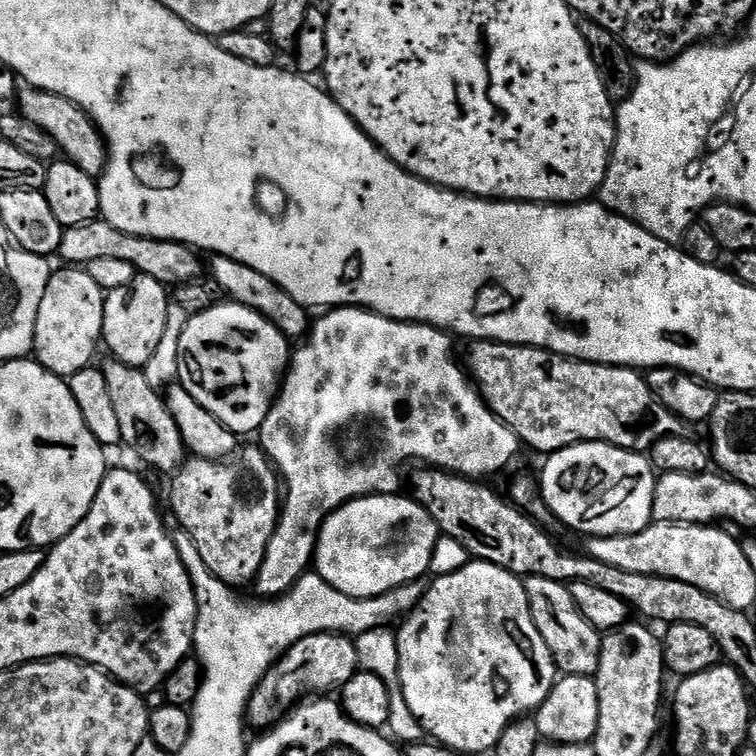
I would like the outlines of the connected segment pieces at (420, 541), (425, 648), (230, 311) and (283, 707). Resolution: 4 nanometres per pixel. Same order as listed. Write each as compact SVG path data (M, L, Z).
M407 495L363 496L343 504L337 512L324 517L320 537L316 540L314 568L334 590L354 599L372 599L403 584L414 582L420 575L429 574L430 560L441 535L434 518L430 518L426 509Z
M473 559L468 564L458 569L456 573L438 576L433 579L428 592L413 610L403 617L404 625L396 632L396 645L398 646L398 666L400 667L400 685L406 706L410 706L410 714L419 722L421 729L428 732L433 741L452 748L457 754L464 752L488 752L495 749L496 743L502 734L516 720L535 713L536 709L546 702L550 690L556 685L558 669L546 642L542 642L542 634L538 634L538 626L534 626L534 618L530 614L528 595L524 589L524 580L509 572L507 568L491 564L485 560Z
M221 302L215 304L210 310L206 310L197 316L190 316L186 322L186 326L182 330L182 338L178 338L178 380L187 388L189 394L199 402L202 406L206 406L206 410L210 410L210 414L214 414L214 418L218 418L218 422L222 422L222 426L226 426L230 431L243 434L243 432L259 433L262 422L266 422L266 414L272 408L272 402L276 399L280 385L286 375L286 369L290 363L290 341L288 337L279 332L278 329L269 322L262 314L258 314L254 310L250 310L241 304L231 302Z
M339 632L316 633L302 638L268 669L248 703L246 720L256 730L267 730L279 724L305 698L332 694L350 682L360 668L355 639Z

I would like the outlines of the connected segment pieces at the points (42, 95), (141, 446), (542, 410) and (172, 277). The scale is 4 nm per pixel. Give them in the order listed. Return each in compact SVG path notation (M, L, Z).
M24 86L19 89L18 101L20 100L19 115L26 117L40 130L46 130L50 138L60 148L61 153L82 174L90 174L93 178L103 176L104 169L108 167L108 145L104 143L104 135L98 130L95 122L74 102L62 98L58 94L50 94L41 88Z
M108 358L102 364L106 378L106 391L118 417L118 427L122 430L122 441L136 451L136 456L144 464L149 464L156 472L175 474L186 460L184 439L178 430L178 422L170 414L165 397L157 388L146 382L146 374L138 368L131 368L122 362Z
M478 340L467 345L468 360L466 359L466 371L472 377L473 384L479 390L480 396L486 402L486 406L506 425L514 435L520 439L525 449L533 448L536 452L551 454L569 448L575 444L589 444L590 442L602 442L612 444L616 448L625 448L628 452L647 453L662 438L667 436L683 436L686 432L686 425L683 420L678 419L650 390L647 379L635 368L619 368L613 364L591 364L585 360L572 360L569 356L559 356L557 352L551 352L549 348L531 348L521 344L499 344L496 340Z
M102 218L64 229L58 256L68 266L86 266L94 262L94 258L118 258L122 262L130 262L130 266L134 266L139 275L154 278L165 286L189 284L192 280L201 279L206 272L205 265L204 268L200 265L201 257L189 245L178 240L155 240L126 234Z

